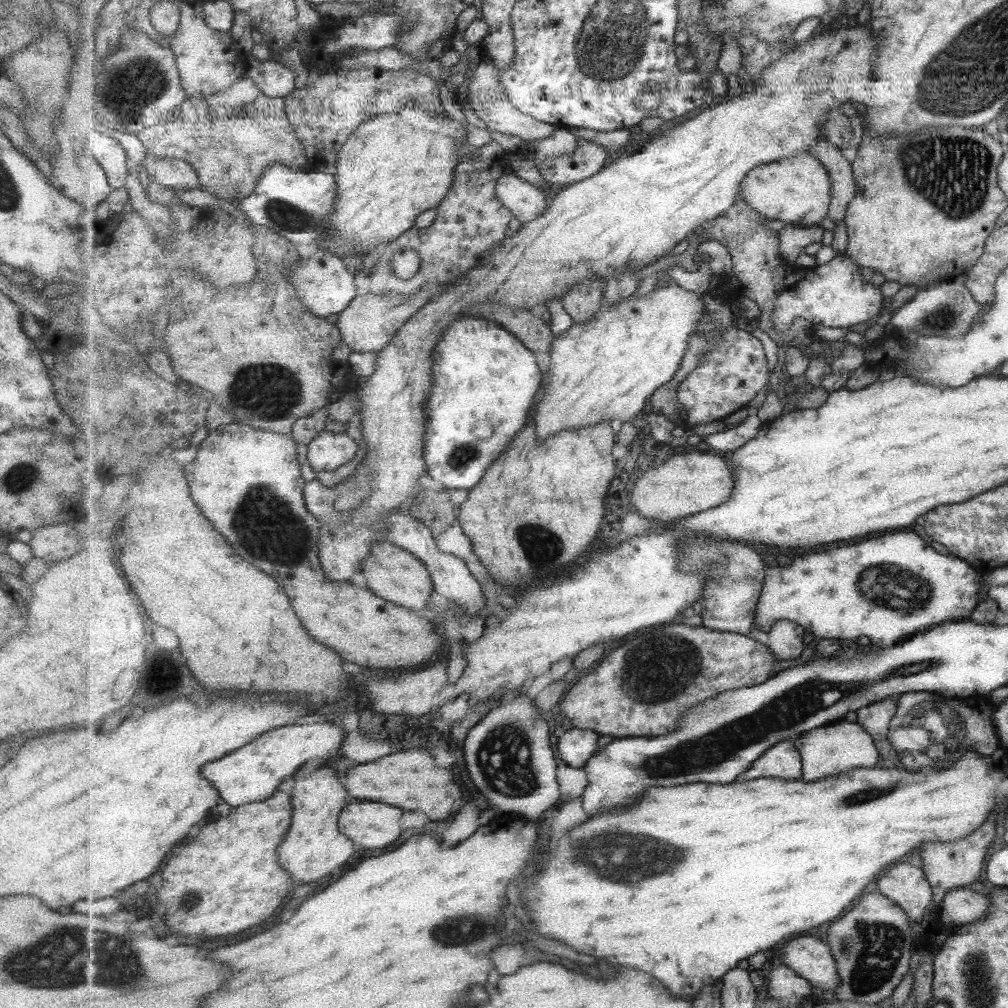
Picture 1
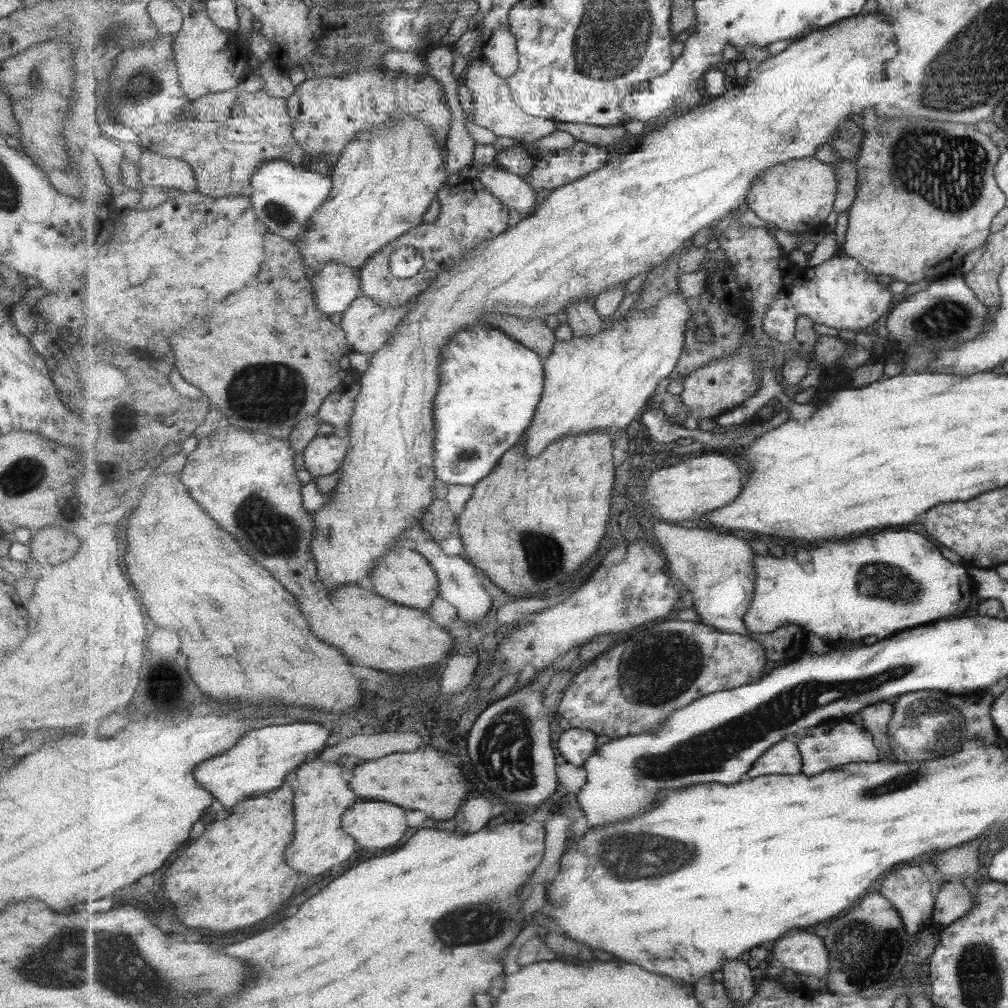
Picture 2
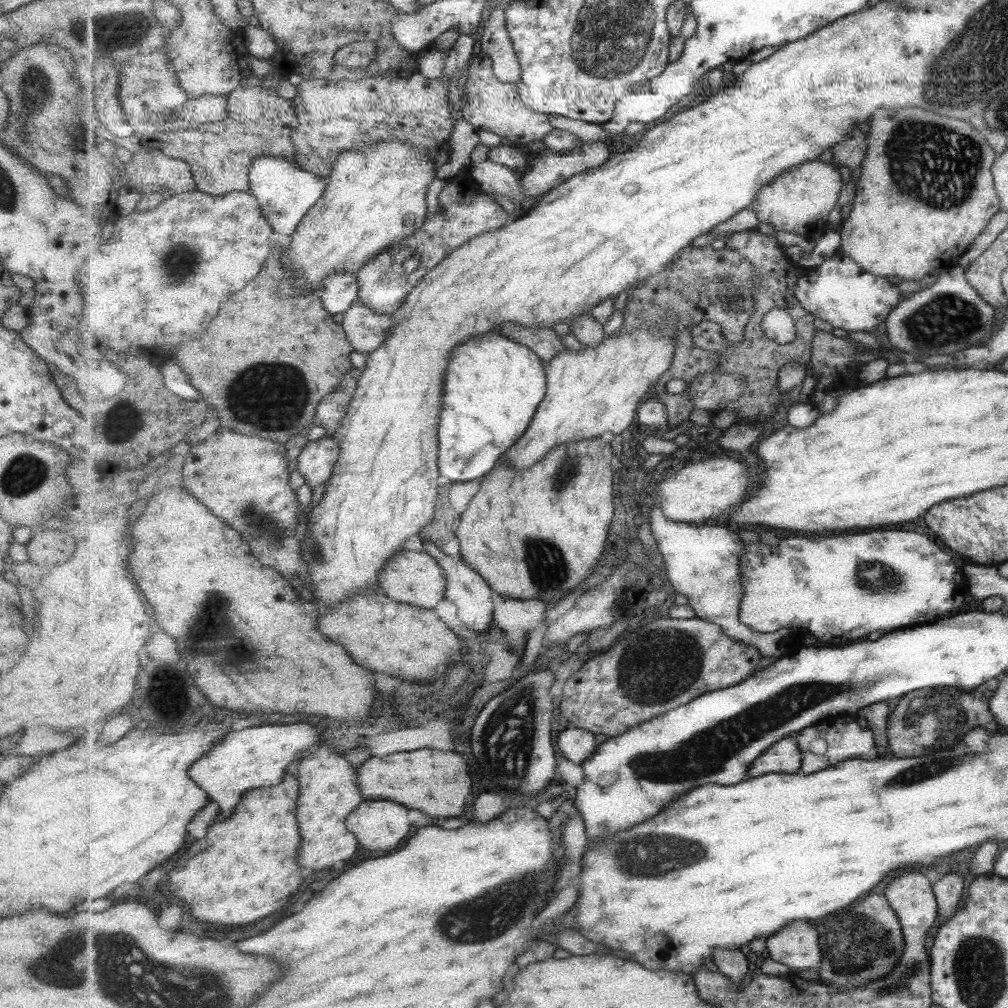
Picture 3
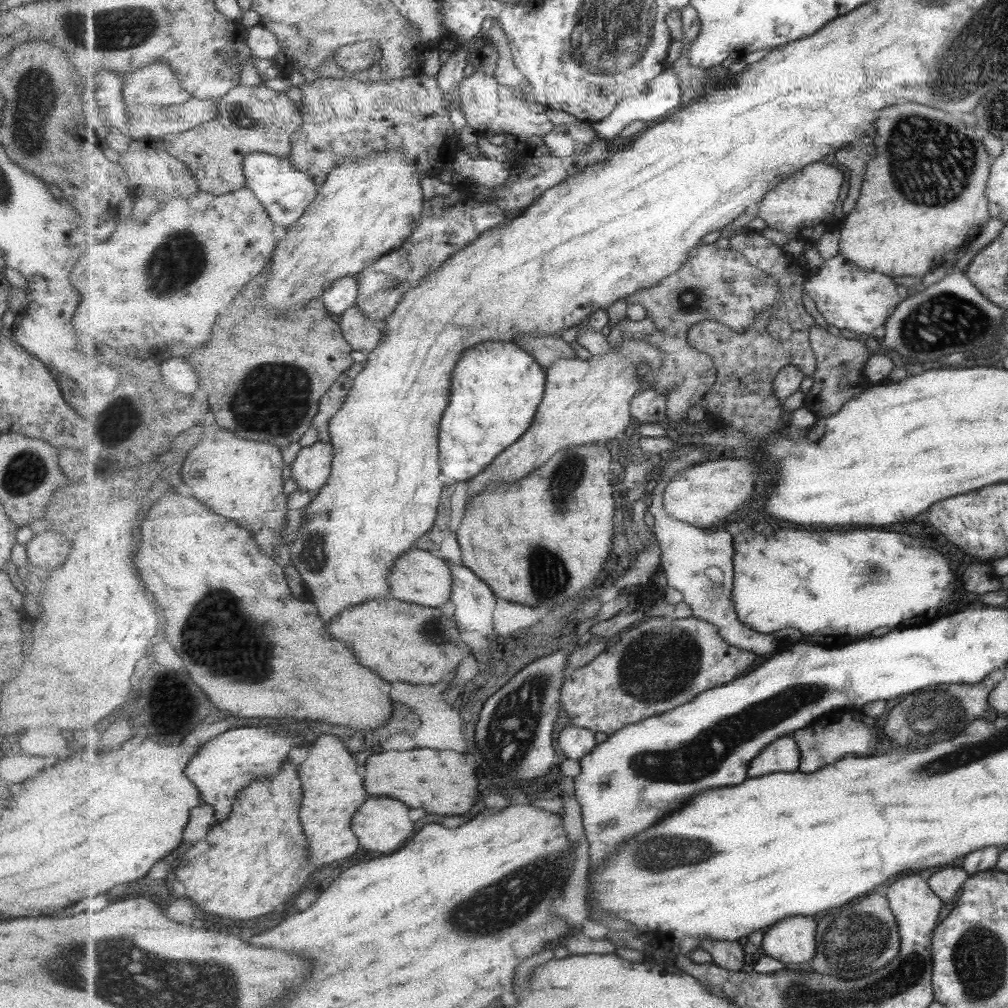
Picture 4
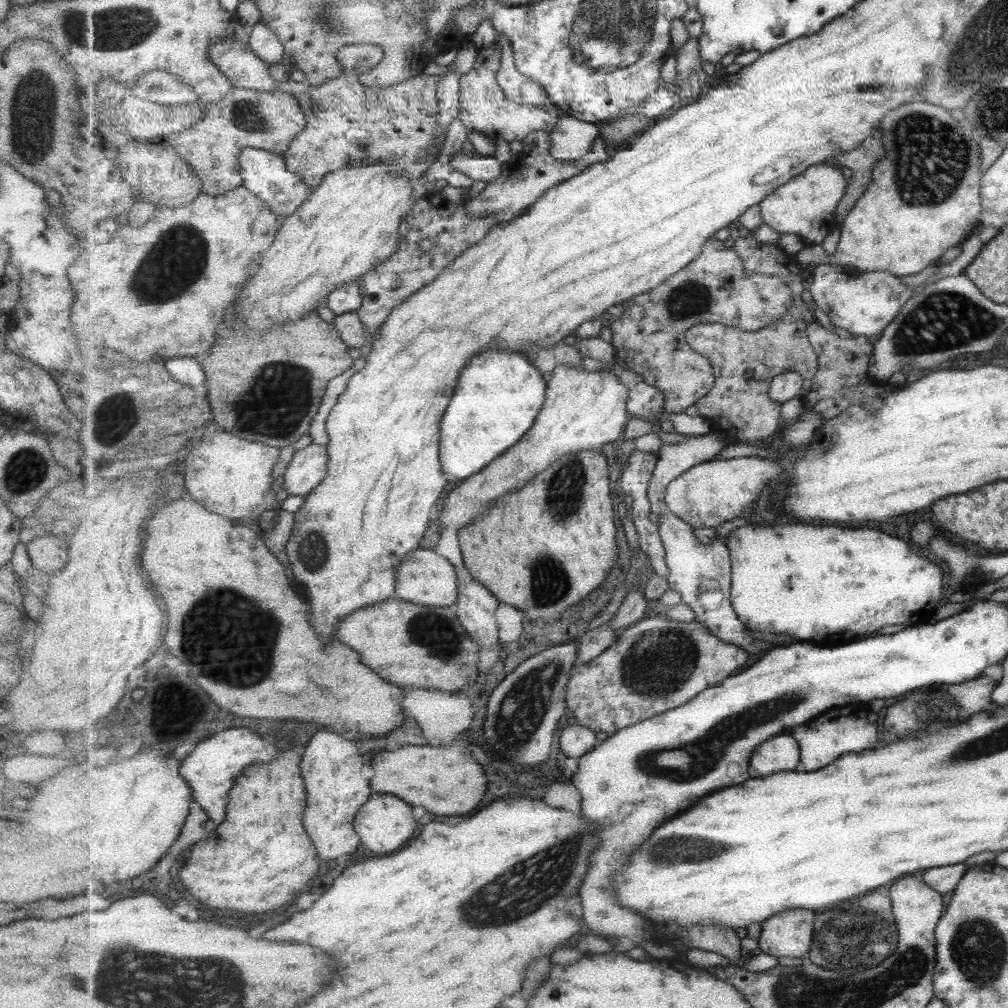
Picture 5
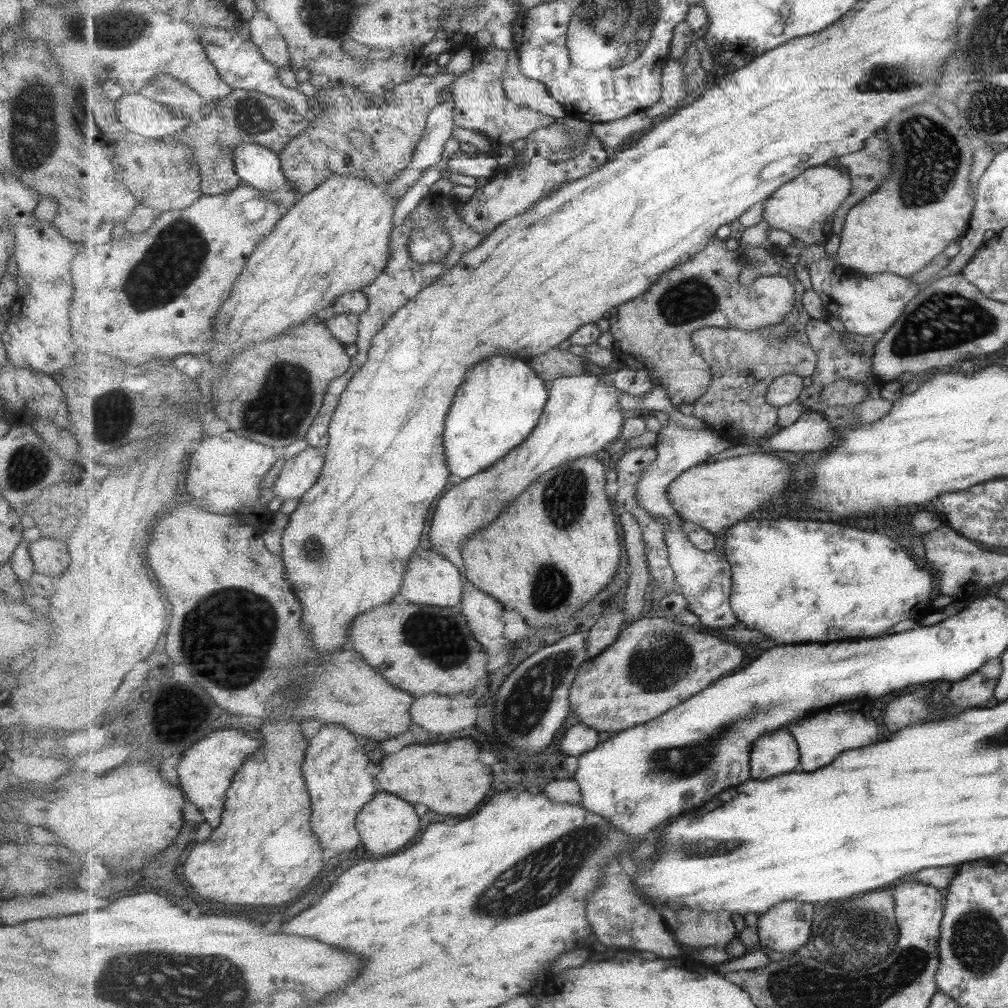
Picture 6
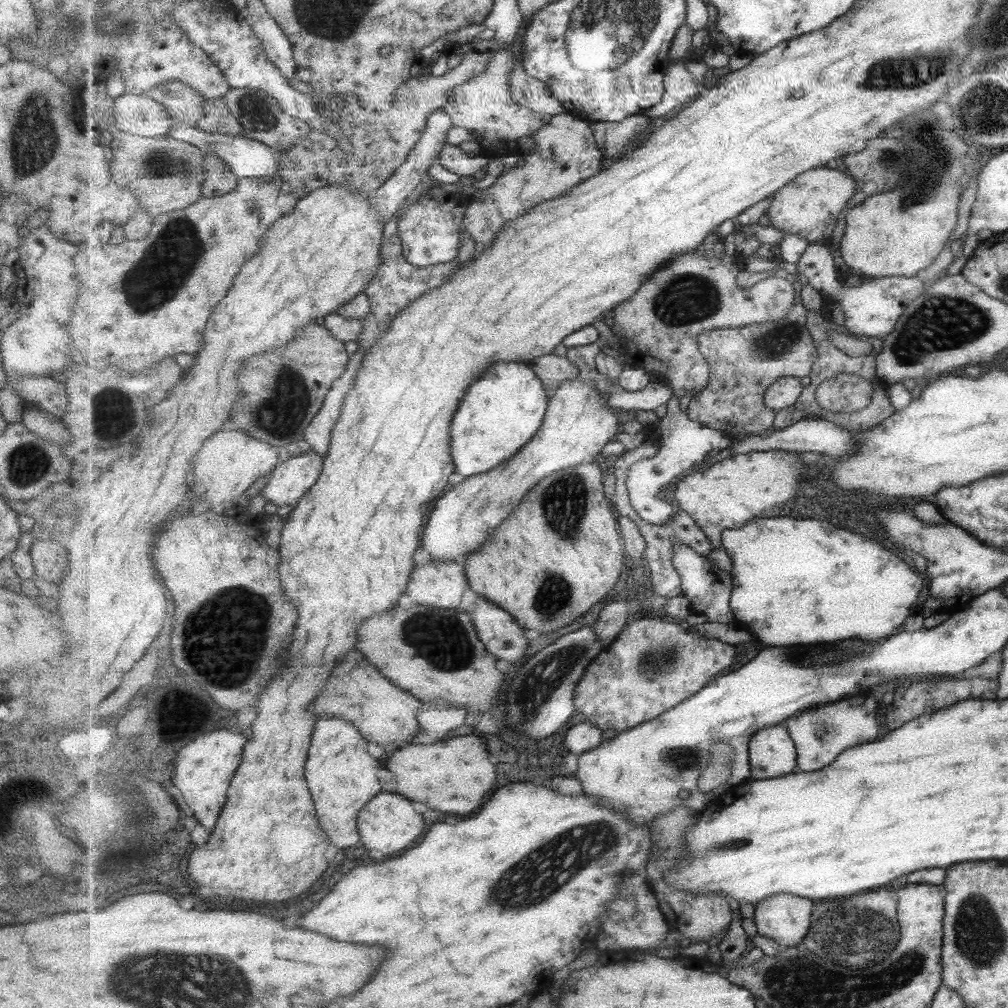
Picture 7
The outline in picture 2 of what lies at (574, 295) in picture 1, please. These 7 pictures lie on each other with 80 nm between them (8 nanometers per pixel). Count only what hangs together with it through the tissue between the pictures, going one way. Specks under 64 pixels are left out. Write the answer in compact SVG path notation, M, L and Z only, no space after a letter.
M595 296L574 302L567 310L573 336L595 336L604 329L605 320L596 309Z

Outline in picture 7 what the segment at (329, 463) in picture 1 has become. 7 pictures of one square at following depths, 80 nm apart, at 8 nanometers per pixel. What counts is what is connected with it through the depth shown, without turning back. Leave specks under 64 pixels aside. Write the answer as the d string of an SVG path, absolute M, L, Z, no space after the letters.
M314 450L280 462L262 490L264 498L277 507L297 505L320 479L324 458Z

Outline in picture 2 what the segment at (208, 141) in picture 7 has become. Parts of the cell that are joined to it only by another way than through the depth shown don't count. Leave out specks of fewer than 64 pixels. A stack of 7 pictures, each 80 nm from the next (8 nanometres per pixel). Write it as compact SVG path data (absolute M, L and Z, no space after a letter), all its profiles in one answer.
M271 160L257 168L252 176L254 189L251 196L258 217L268 224L270 232L296 242L298 236L308 231L308 224L314 212L327 202L333 191L331 176L293 166L285 160Z

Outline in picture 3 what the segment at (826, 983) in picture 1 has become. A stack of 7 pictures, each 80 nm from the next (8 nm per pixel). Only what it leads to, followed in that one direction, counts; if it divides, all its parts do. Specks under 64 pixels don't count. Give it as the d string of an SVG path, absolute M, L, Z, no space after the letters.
M793 921L765 940L769 957L791 968L819 968L823 952L819 932L807 921Z

